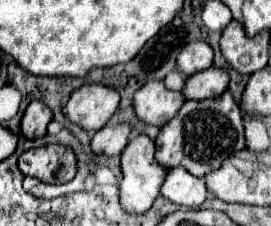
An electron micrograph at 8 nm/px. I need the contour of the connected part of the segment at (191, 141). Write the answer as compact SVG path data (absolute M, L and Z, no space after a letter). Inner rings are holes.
M229 92L221 94L219 98L199 100L191 102L187 100L183 108L177 112L175 118L171 118L165 126L161 126L159 136L155 140L157 152L155 160L165 168L187 168L193 176L207 176L209 172L217 170L227 156L233 156L233 152L239 152L245 148L245 134L243 134L243 114L237 106L237 102L231 98Z

